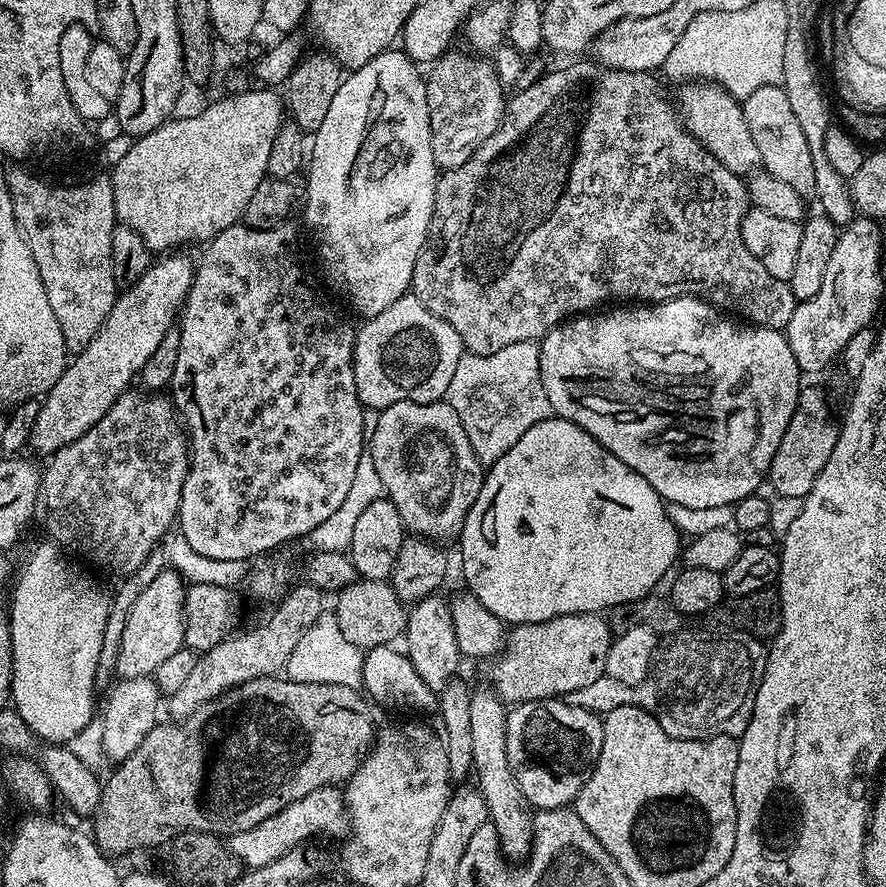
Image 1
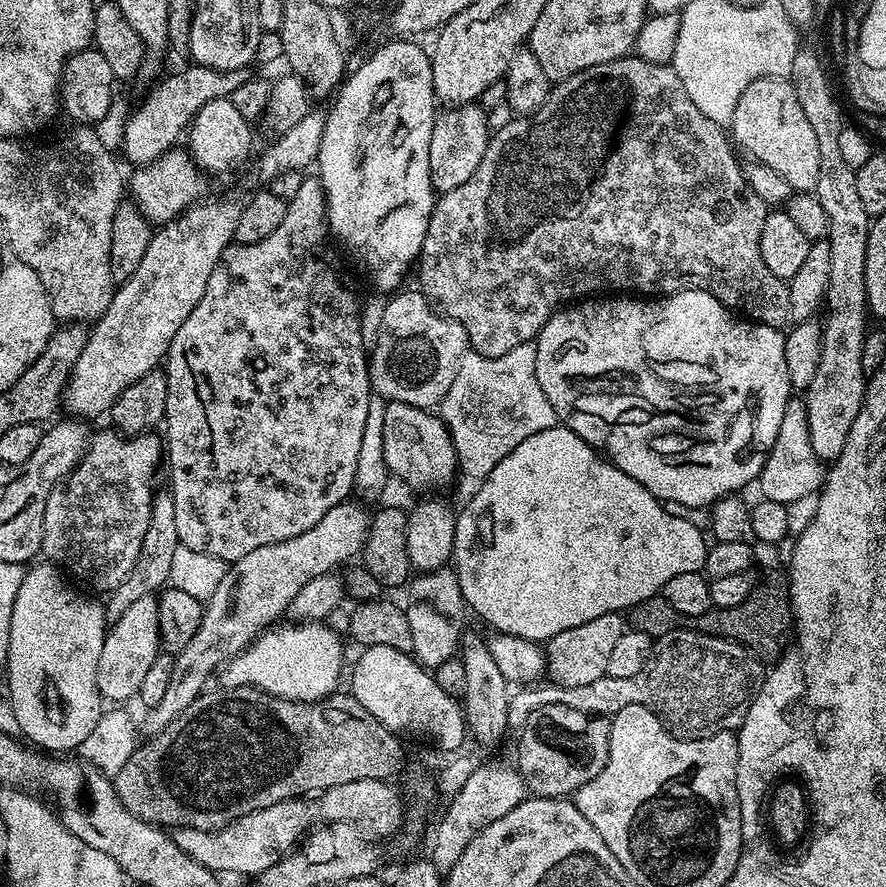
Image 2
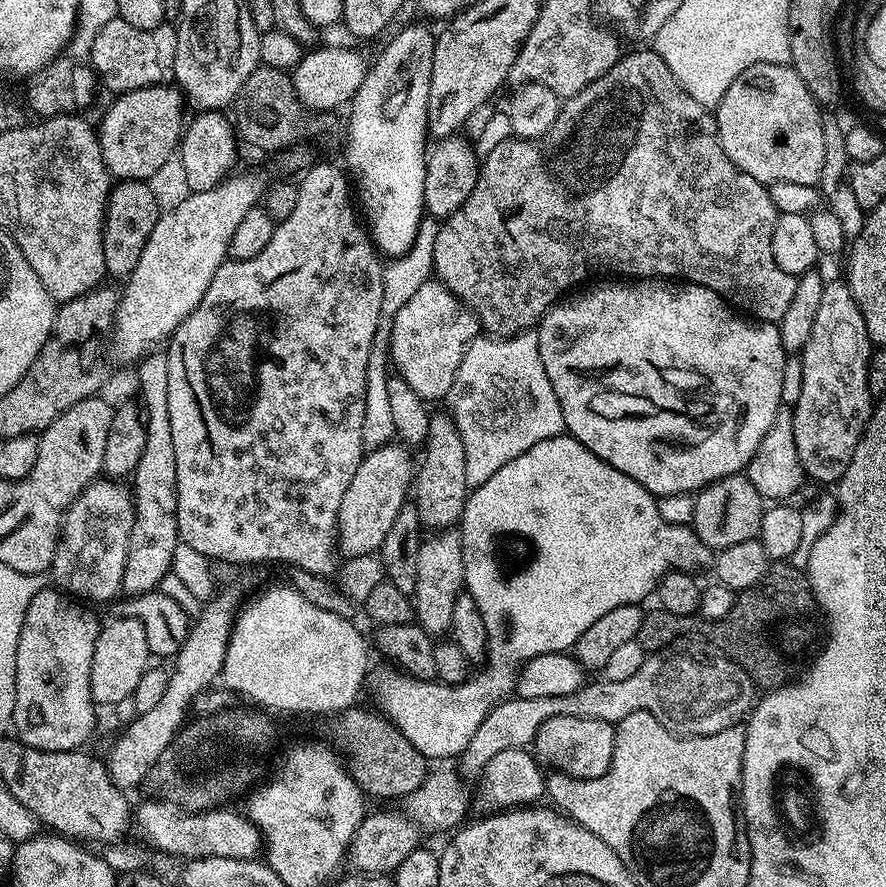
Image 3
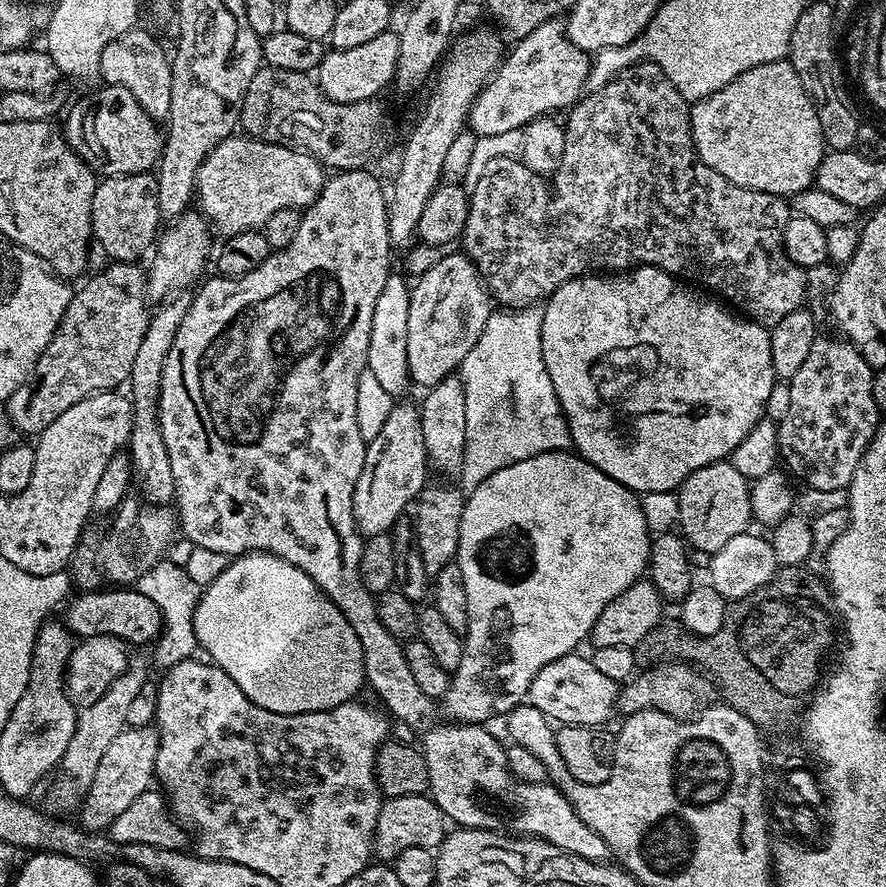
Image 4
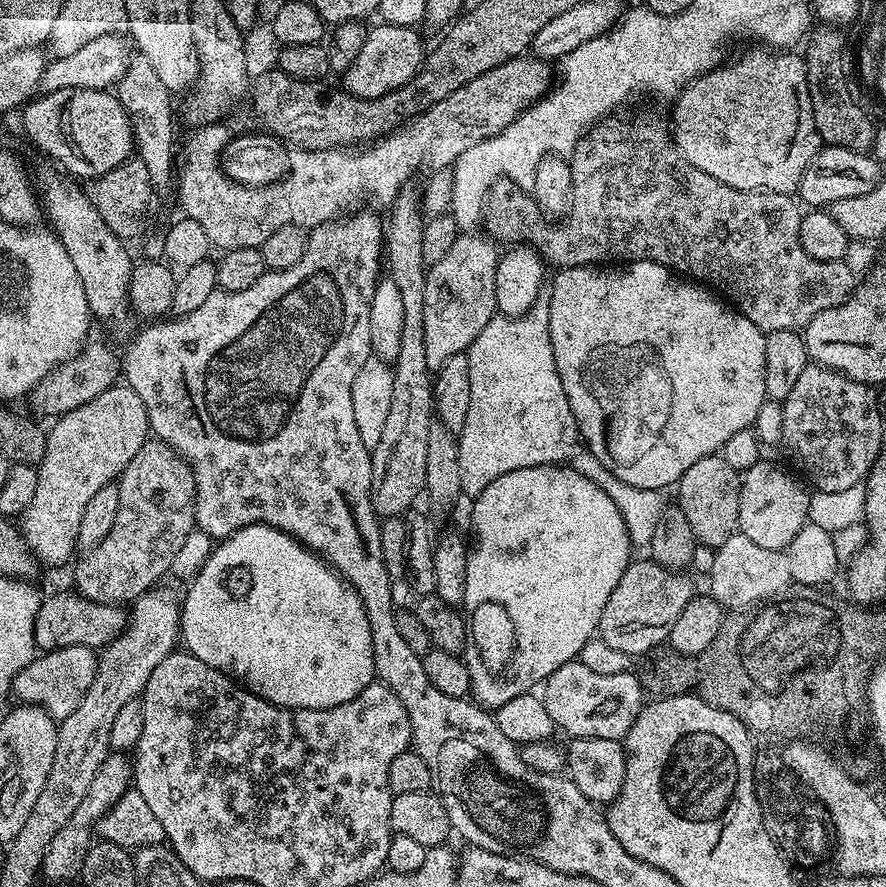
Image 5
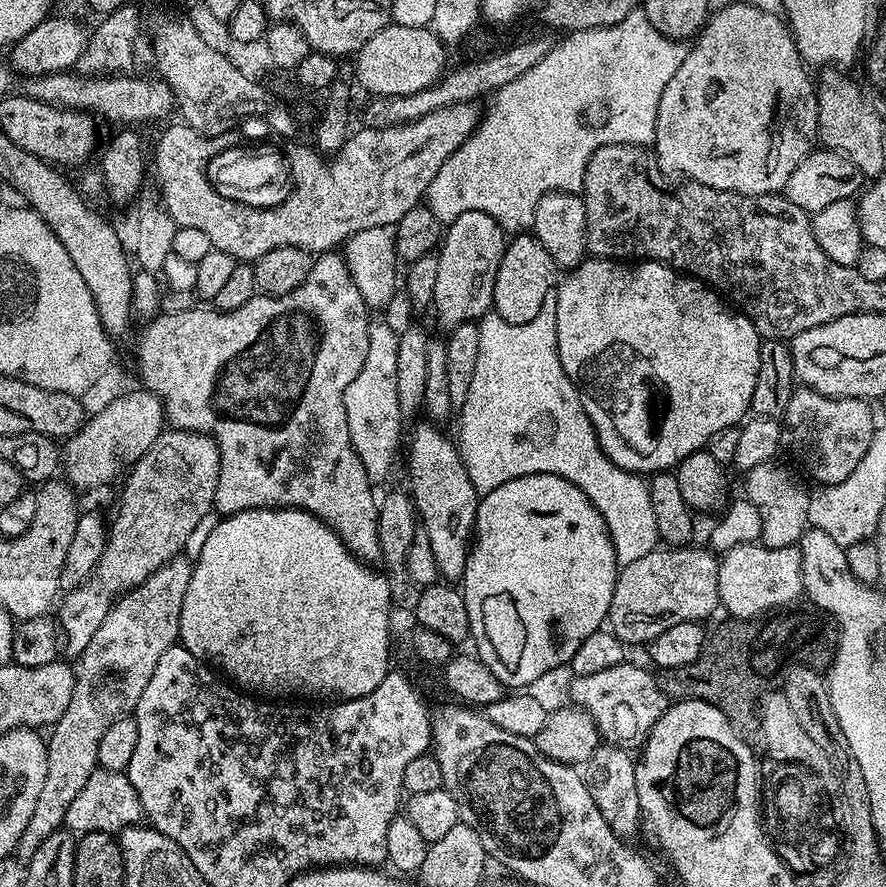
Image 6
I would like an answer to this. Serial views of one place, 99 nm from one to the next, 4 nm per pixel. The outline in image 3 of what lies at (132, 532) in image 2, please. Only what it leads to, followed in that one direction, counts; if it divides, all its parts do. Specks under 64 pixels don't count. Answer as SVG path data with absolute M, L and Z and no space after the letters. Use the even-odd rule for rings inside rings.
M97 478L84 487L82 494L78 494L78 498L74 498L74 502L69 506L67 512L64 514L64 523L60 526L60 541L54 550L54 558L52 559L52 566L50 569L50 577L52 576L53 580L51 580L51 583L55 585L57 589L71 594L75 599L81 602L89 602L88 600L93 600L94 603L100 604L103 600L114 599L113 601L115 601L117 597L121 595L122 574L126 570L126 554L128 553L128 547L130 546L130 530L134 530L134 510L136 509L134 502L132 501L131 491L129 491L125 485L123 488L122 485L124 484L117 482L115 479Z

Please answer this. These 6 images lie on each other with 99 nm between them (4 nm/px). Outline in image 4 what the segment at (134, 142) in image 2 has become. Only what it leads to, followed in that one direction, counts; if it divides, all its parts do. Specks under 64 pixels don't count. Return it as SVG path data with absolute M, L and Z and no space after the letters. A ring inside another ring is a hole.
M104 84L100 90L96 105L80 104L69 110L68 121L62 124L69 144L101 177L152 172L164 148L165 133L161 125L138 106L138 98L130 90L113 84Z

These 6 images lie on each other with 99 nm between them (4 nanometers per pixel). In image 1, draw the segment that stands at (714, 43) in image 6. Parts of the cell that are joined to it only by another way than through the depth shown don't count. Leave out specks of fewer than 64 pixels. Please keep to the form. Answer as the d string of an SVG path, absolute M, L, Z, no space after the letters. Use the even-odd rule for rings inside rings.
M778 84L762 86L754 90L754 94L743 97L742 103L746 126L750 126L750 134L754 134L761 165L771 176L782 178L782 182L794 186L800 197L815 197L814 162L810 158L810 146L806 142L806 134L802 134L802 126L798 126L798 117L794 115L790 98L786 98L783 87Z

